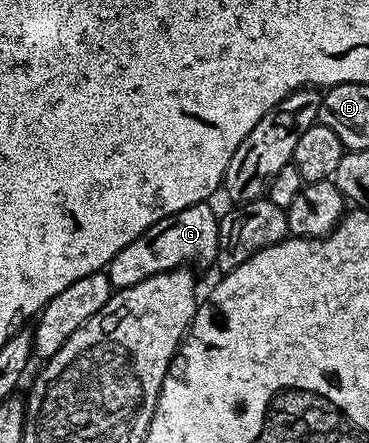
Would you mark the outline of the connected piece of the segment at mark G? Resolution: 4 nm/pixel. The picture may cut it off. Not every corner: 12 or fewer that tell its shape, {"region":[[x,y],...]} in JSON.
{"region":[[204,202],[153,222],[105,269],[112,289],[214,265],[219,216]]}

